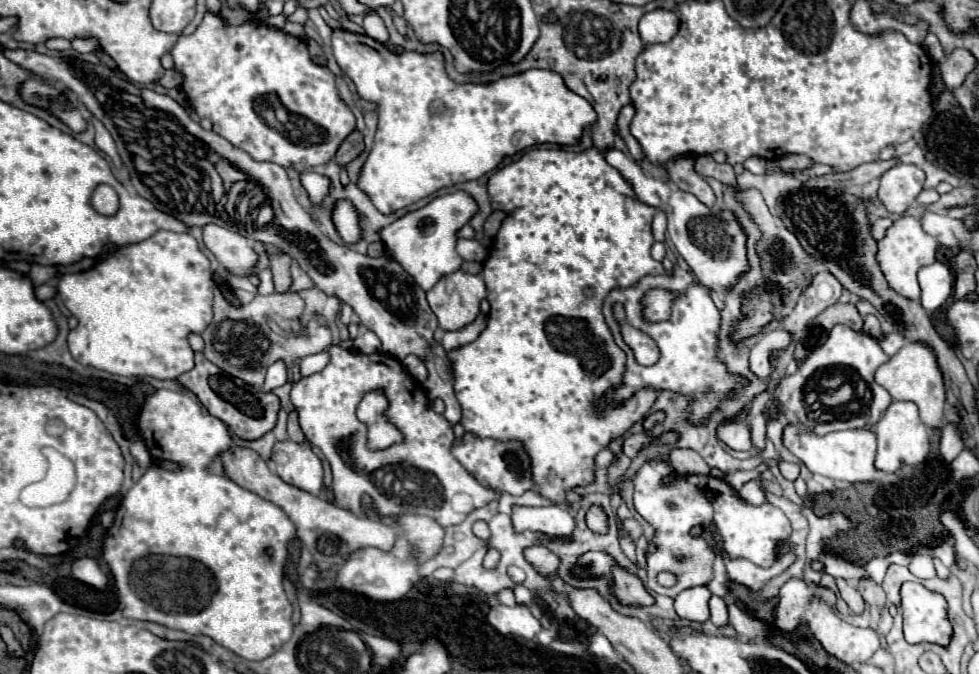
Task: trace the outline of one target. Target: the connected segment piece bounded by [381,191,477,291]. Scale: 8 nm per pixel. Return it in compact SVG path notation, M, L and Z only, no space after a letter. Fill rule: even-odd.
M463 191L435 197L429 205L407 213L389 227L381 229L383 243L393 259L399 259L403 269L415 279L421 289L431 289L443 275L457 271L463 259L455 251L457 229L461 229L477 211L477 203Z

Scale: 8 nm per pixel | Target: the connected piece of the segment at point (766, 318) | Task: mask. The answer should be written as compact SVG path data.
M759 289L757 293L749 295L743 301L745 319L739 321L739 331L735 339L747 339L759 333L765 323L781 319L781 313L783 313L781 293L767 293L765 289Z

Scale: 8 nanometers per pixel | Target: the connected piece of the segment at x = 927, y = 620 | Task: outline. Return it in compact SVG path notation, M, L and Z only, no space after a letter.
M905 583L901 587L901 599L903 631L909 643L949 643L951 623L947 617L947 603L939 593L931 593L919 583Z

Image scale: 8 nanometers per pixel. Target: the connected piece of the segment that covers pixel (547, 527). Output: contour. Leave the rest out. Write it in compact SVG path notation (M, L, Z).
M513 507L513 527L517 533L539 531L549 537L565 539L573 533L575 521L567 507Z

